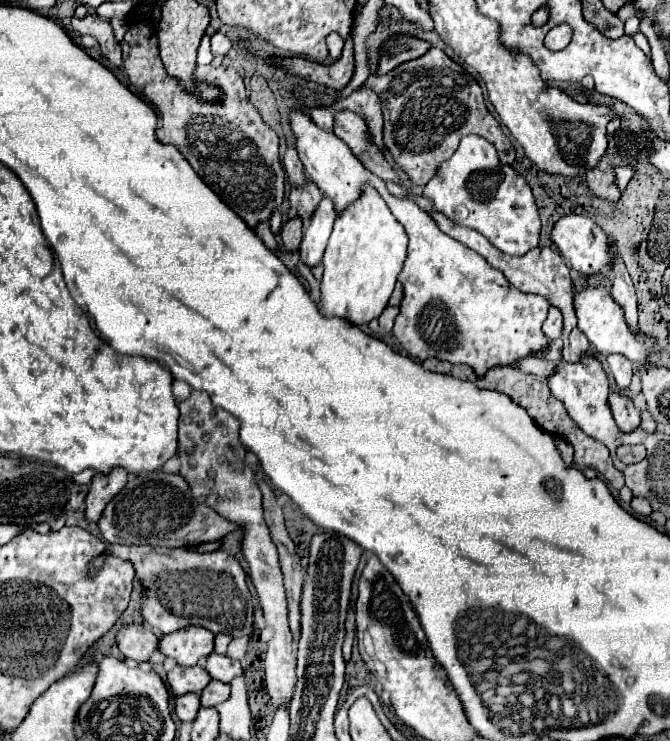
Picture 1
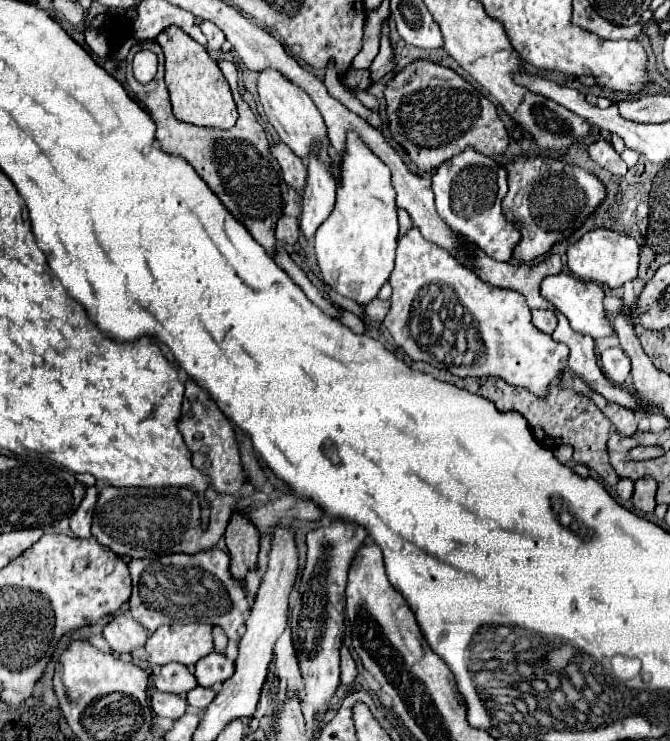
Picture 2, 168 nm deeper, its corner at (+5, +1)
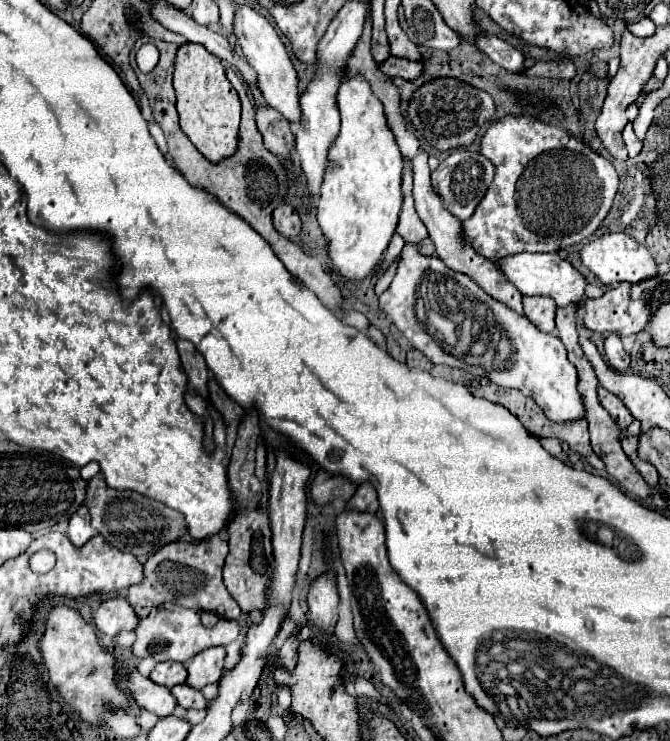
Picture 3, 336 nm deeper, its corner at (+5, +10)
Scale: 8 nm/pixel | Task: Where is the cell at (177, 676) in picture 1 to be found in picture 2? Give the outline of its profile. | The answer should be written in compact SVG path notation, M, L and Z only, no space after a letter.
M169 663L161 667L159 677L155 679L157 691L167 691L167 693L177 693L185 695L197 685L195 675L181 663Z

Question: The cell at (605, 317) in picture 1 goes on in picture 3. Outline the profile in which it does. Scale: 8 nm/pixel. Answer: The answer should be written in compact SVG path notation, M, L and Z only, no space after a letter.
M521 252L521 254L509 254L507 258L497 260L499 270L503 276L523 294L523 296L549 296L555 300L559 308L567 304L581 304L585 294L587 280L563 258L553 254L537 254L537 252Z

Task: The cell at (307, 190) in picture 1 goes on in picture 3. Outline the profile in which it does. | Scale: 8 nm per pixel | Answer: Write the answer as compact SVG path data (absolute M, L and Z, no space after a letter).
M259 106L255 112L255 120L259 132L263 134L267 150L277 154L279 158L289 158L295 136L291 134L287 118L283 118L277 110L269 106Z

